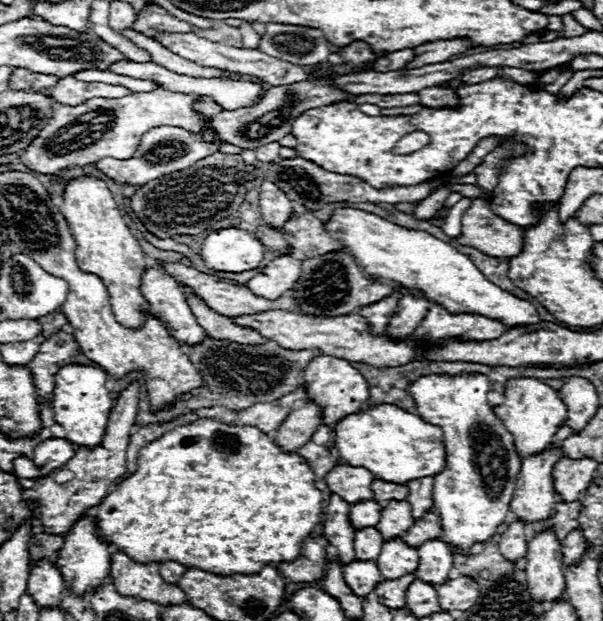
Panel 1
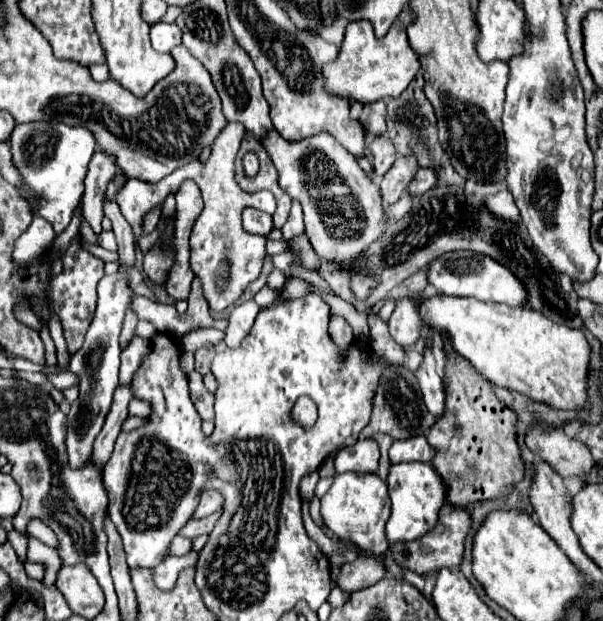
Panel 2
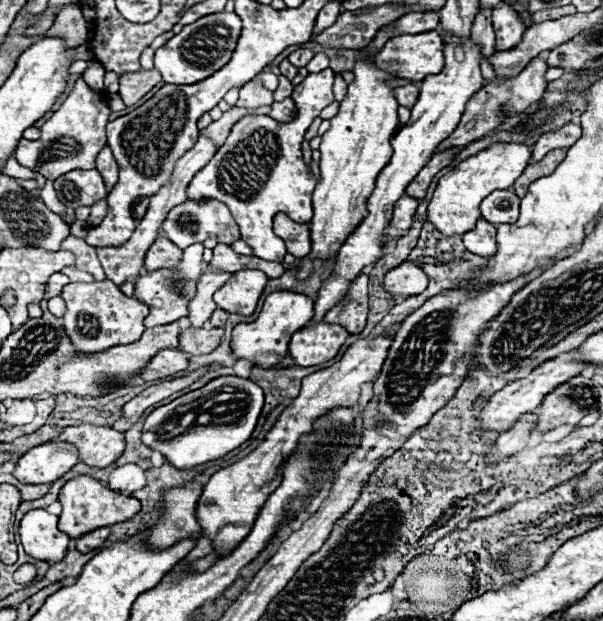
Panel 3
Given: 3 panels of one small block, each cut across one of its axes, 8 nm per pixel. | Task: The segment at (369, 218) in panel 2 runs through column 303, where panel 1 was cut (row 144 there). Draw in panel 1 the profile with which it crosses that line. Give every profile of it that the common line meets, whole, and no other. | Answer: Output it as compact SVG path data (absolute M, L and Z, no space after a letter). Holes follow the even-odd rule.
M152 128L150 132L146 132L146 136L142 136L138 152L132 158L128 158L128 160L104 158L104 160L96 162L94 168L104 172L114 182L130 184L130 186L142 186L142 184L156 180L160 176L166 176L170 172L184 170L184 168L192 166L194 162L198 162L198 160L202 160L214 152L218 152L216 146L204 144L200 140L200 136L196 136L184 128Z

